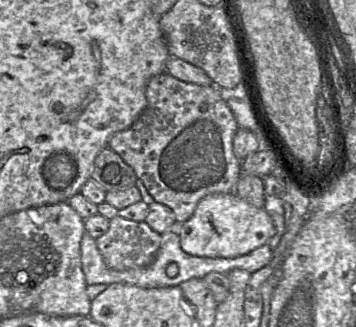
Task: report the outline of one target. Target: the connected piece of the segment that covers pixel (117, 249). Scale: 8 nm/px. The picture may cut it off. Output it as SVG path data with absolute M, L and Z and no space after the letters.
M116 215L109 220L109 229L95 240L105 264L116 271L141 269L150 266L161 245L161 235L153 231L145 221L127 220Z

